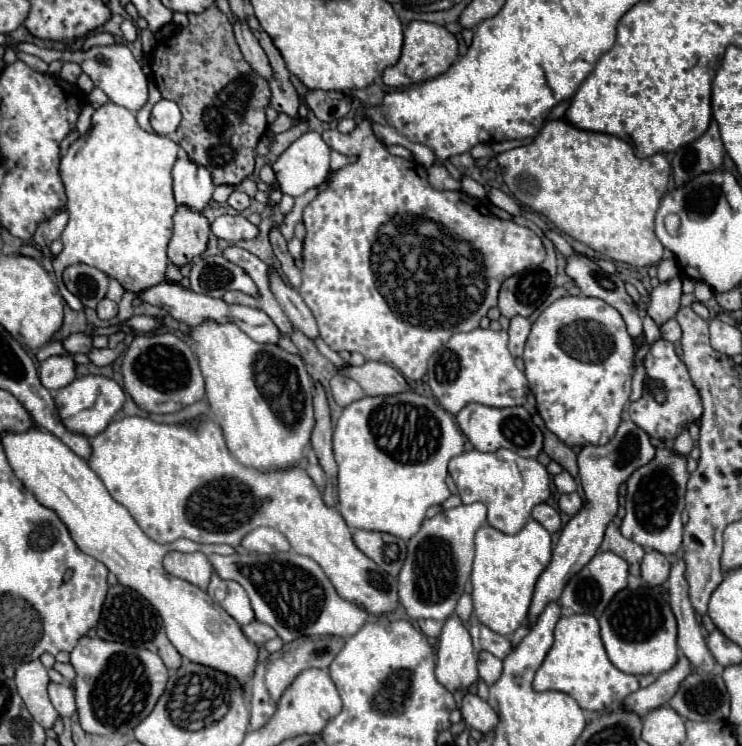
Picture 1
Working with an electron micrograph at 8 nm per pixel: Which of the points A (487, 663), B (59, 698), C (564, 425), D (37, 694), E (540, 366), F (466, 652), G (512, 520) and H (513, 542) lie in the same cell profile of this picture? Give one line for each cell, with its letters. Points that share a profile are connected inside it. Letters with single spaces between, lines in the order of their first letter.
A
B
C E
D
F
G
H

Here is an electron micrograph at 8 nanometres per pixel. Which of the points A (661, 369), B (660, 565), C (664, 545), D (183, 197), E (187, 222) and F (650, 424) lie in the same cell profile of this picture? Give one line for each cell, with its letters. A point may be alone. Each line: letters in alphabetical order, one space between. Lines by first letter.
A F
B
C
D
E

